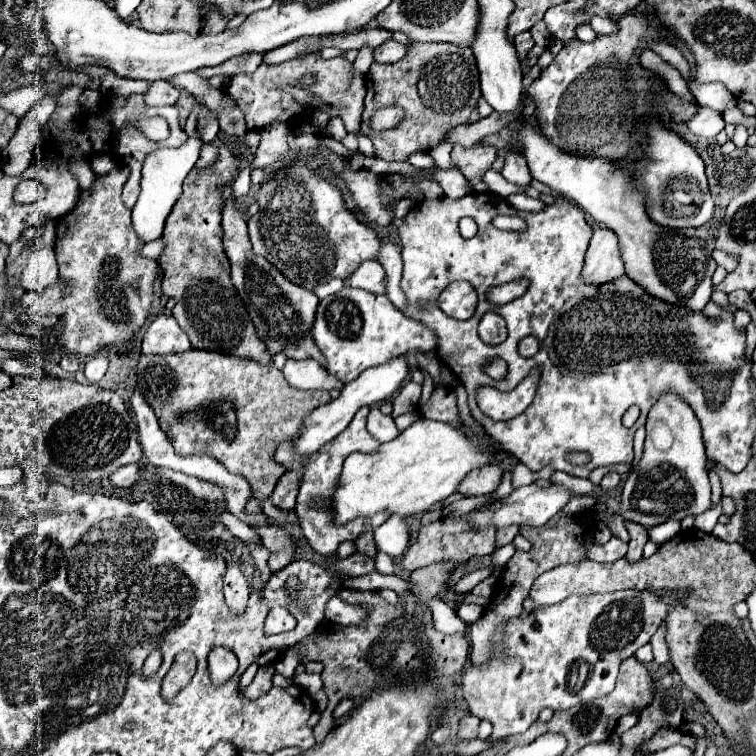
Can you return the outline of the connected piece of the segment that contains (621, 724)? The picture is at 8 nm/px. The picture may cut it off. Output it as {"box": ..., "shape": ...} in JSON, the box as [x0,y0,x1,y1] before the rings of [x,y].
{"box":[615,713,639,736],"shape":[[[639,713],[622,716],[617,723],[615,733],[621,736],[624,732],[632,728],[638,721]]]}

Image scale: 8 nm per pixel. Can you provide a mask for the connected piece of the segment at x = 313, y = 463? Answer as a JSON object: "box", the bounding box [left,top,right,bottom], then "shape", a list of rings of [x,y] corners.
{"box":[274,406,388,556],"shape":[[[368,406],[360,408],[356,412],[356,416],[352,418],[352,424],[348,424],[348,428],[344,432],[340,432],[340,436],[336,436],[336,440],[330,440],[328,444],[324,444],[324,448],[320,448],[320,452],[316,452],[316,456],[308,456],[308,460],[296,460],[296,456],[292,456],[292,442],[288,442],[288,440],[280,442],[276,452],[274,452],[274,460],[280,466],[284,466],[286,472],[302,468],[300,490],[298,490],[294,512],[298,516],[304,538],[308,540],[310,548],[320,556],[336,554],[336,548],[338,548],[340,542],[356,540],[364,530],[376,528],[384,520],[388,520],[388,512],[380,512],[380,514],[364,518],[364,520],[350,520],[348,524],[332,524],[332,490],[336,490],[336,480],[340,478],[340,470],[342,470],[342,464],[344,464],[346,456],[350,456],[352,452],[374,452],[380,446],[366,430],[368,410],[370,410]]]}

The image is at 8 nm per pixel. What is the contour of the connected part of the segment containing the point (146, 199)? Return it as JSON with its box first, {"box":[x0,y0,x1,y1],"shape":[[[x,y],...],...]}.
{"box":[132,136,202,242],"shape":[[[196,136],[196,138],[188,138],[186,144],[180,148],[158,148],[156,152],[150,152],[146,156],[144,166],[142,166],[142,182],[140,182],[142,192],[138,196],[138,202],[132,208],[132,224],[134,224],[134,230],[140,236],[140,240],[150,242],[150,240],[156,240],[158,236],[162,236],[166,216],[170,214],[172,206],[176,204],[176,200],[182,194],[182,182],[198,160],[200,144],[202,144],[202,140],[200,140],[200,136]]]}

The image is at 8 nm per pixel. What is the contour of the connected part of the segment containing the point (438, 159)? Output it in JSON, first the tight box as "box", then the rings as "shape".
{"box":[430,146,454,170],"shape":[[[438,146],[430,154],[432,154],[432,158],[434,158],[434,162],[436,162],[438,168],[442,168],[442,170],[454,170],[452,160],[450,160],[450,146]]]}

